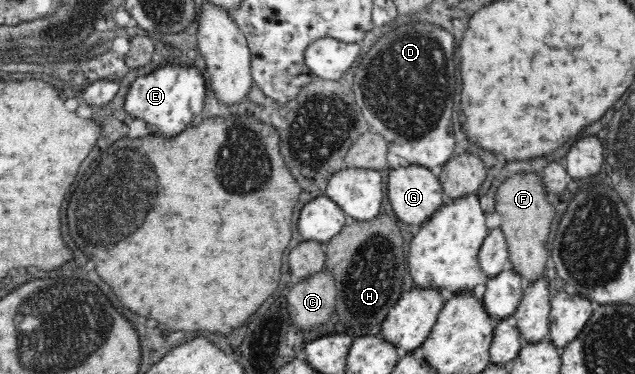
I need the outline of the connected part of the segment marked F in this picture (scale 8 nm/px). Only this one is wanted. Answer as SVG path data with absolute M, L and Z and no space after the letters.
M512 175L497 189L495 209L500 215L501 224L499 228L504 233L507 242L510 266L517 271L517 274L521 275L521 279L526 284L533 284L545 277L543 270L549 259L549 255L547 255L547 239L549 239L553 217L555 217L555 209L551 205L551 199L546 197L547 193L544 190L544 184L541 185L539 175Z

